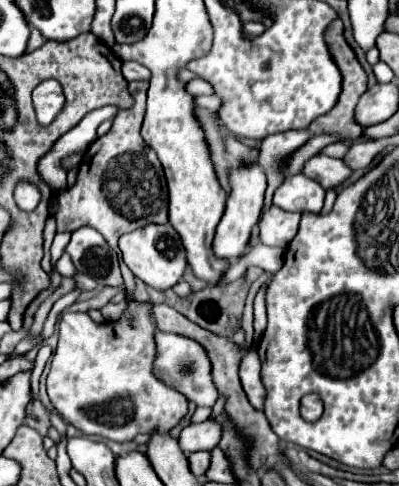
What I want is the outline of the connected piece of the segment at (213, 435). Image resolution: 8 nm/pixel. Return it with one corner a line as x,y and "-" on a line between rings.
203,421
189,425
181,431
179,435
179,447
183,453
193,453
193,451
211,451
221,437
221,427
215,421

